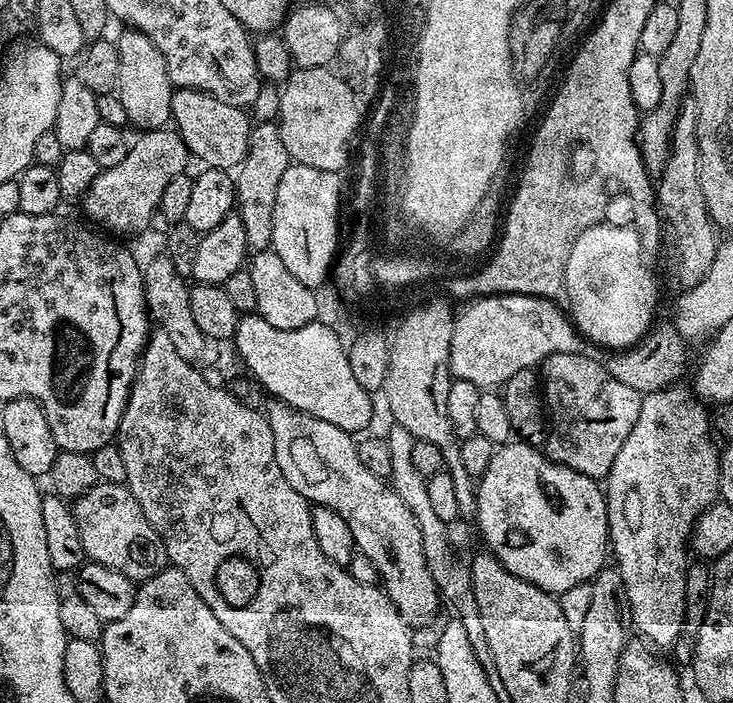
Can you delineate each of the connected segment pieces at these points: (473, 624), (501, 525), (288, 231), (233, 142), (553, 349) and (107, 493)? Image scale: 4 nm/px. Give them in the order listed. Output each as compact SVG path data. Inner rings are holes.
M394 424L391 427L389 432L386 432L386 439L390 446L391 474L388 478L392 489L402 498L402 502L410 507L410 512L414 514L414 518L418 522L422 533L423 554L426 555L431 577L434 578L441 599L454 608L455 612L453 613L457 616L457 619L460 619L462 626L465 627L469 649L472 648L476 652L481 652L481 654L485 653L487 651L485 632L482 630L478 604L474 601L471 569L467 565L460 566L459 562L452 556L452 548L448 538L449 527L435 513L430 498L427 497L427 477L419 474L414 467L411 451L415 437L412 437L409 431L400 425Z
M509 442L497 447L494 458L490 458L490 466L486 469L486 474L479 477L476 501L478 502L478 510L474 517L474 523L480 527L480 536L484 539L483 547L493 556L498 557L504 569L510 574L514 574L547 592L561 594L570 590L571 587L589 583L596 573L605 567L604 555L606 557L609 555L610 545L608 543L608 502L604 499L603 487L597 481L591 480L586 474L578 474L566 466L555 464L539 447L527 442Z
M289 163L282 182L278 182L278 198L274 198L274 230L271 251L282 258L286 270L306 287L316 290L329 278L328 271L338 256L336 235L340 232L341 173L314 170L314 166Z
M176 88L172 94L172 119L175 131L186 142L189 153L201 160L201 165L221 170L235 170L248 157L250 116L245 109L226 106L205 92L193 88Z
M492 295L473 299L467 306L452 322L448 368L455 379L474 382L481 390L502 386L518 370L535 369L546 356L589 351L586 338L551 300L530 295Z
M97 482L86 494L76 497L71 510L85 557L91 563L110 566L110 570L118 570L118 574L126 574L126 578L137 582L149 580L168 564L162 538L146 522L142 506L138 506L134 494L124 484Z

